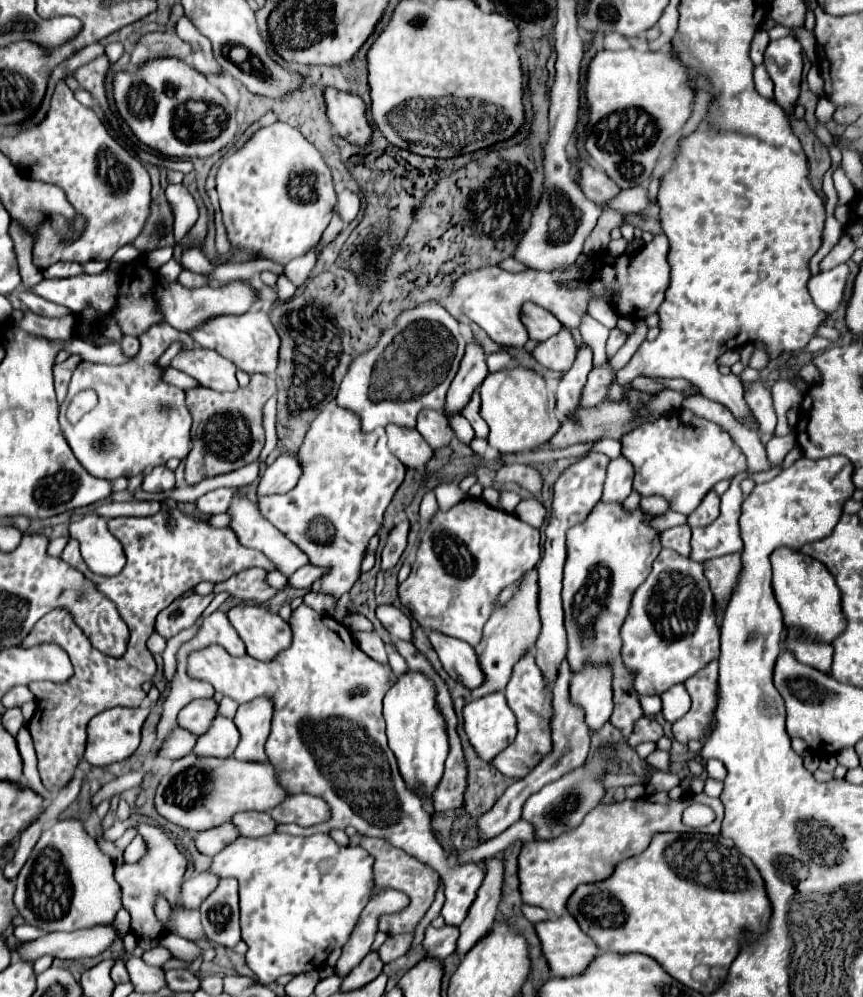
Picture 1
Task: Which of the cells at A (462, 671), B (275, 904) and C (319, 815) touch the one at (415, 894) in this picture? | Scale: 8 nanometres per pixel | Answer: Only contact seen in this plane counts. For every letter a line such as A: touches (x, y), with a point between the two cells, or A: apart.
A: apart
B: touches (371, 868)
C: apart

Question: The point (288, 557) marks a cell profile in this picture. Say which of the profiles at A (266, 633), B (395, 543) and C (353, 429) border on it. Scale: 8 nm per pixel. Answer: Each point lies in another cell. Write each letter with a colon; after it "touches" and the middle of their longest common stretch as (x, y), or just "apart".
A: apart
B: apart
C: touches (282, 532)

